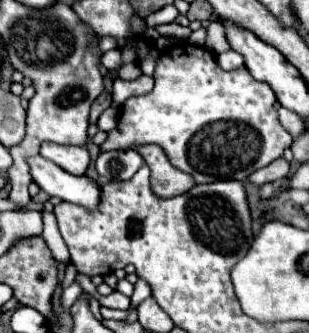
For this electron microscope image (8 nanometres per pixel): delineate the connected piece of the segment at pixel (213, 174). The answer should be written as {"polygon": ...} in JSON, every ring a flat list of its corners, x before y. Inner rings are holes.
{"polygon":[[178,43,170,51,162,53,154,71,156,85,150,93,140,97,130,97,124,101,116,129,108,133,108,139,100,147,102,151,124,149,132,145,156,143,164,149,176,169,190,173,196,183,214,183,214,181,244,181,254,171,270,165,292,145,292,135,278,121,276,95,270,85,256,81,246,73,244,67,234,71,222,71,216,63,216,57,198,45]]}

